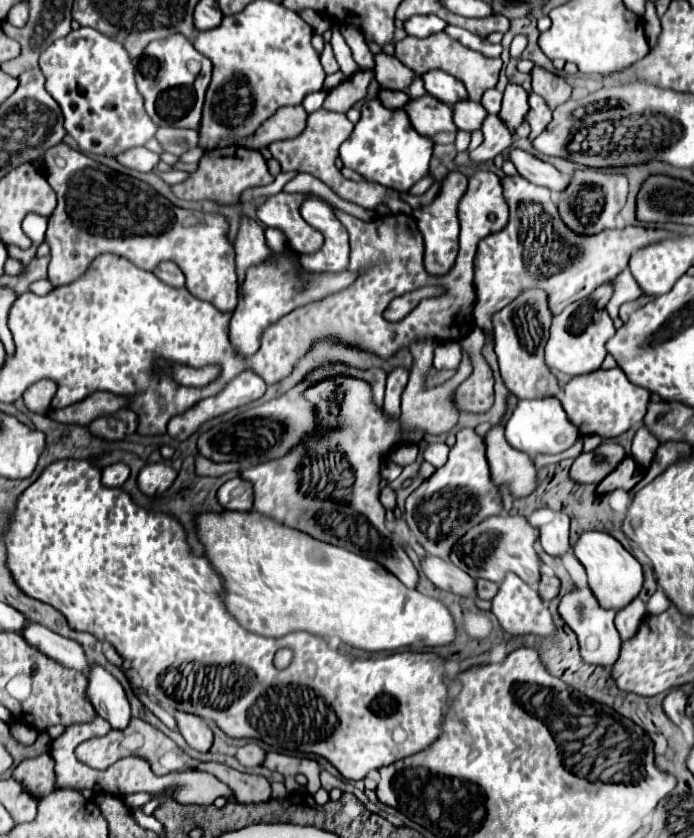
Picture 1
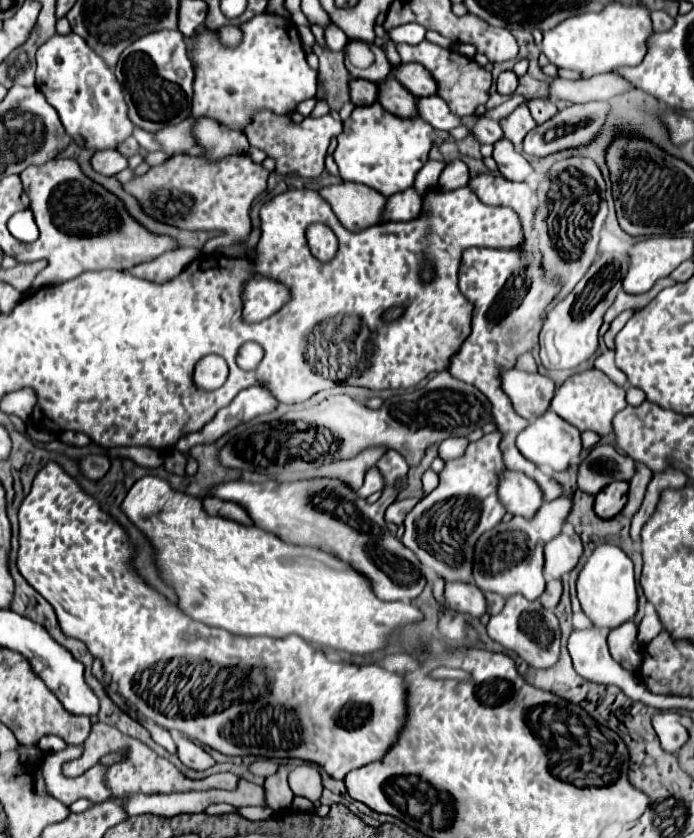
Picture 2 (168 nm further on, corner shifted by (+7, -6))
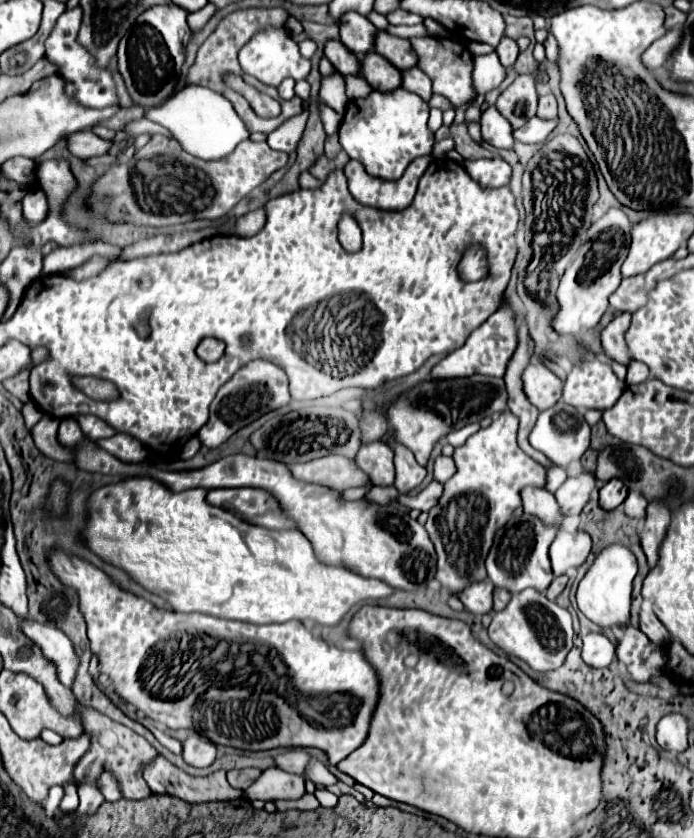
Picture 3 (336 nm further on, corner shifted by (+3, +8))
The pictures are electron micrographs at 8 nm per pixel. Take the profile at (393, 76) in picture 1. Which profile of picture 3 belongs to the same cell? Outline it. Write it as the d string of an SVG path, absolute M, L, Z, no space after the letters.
M351 11L341 17L339 27L341 27L341 43L357 57L363 57L373 49L377 27L367 17Z

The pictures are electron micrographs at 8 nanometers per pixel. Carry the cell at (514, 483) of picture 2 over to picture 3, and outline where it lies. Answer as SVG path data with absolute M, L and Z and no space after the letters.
M525 487L521 491L521 499L523 499L523 509L527 513L535 513L539 519L547 523L561 523L563 517L559 513L559 505L553 493L539 487Z

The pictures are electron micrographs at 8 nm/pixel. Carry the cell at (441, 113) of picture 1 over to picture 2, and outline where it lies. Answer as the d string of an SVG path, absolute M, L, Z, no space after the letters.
M387 77L387 83L377 83L379 103L385 111L399 117L417 117L415 97L393 77Z

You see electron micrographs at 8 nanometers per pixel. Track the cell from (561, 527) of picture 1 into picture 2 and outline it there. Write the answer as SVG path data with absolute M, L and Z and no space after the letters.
M565 527L559 537L545 545L545 575L561 579L563 575L575 569L581 553L583 553L581 537L573 531L573 527Z

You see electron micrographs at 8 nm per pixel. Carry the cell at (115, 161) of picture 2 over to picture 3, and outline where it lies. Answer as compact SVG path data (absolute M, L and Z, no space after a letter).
M91 129L89 131L81 131L81 133L73 133L71 137L67 137L67 141L69 141L69 151L73 155L81 157L81 159L105 155L113 147L113 141L101 139Z

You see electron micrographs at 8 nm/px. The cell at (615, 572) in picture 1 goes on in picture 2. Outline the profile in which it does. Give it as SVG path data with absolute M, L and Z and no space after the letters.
M599 545L577 579L577 597L583 613L601 629L615 629L637 613L637 589L631 559L615 545Z

